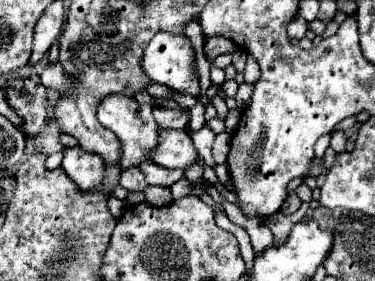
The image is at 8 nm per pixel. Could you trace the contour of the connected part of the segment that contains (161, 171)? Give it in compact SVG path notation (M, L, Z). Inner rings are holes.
M143 163L139 169L143 171L147 183L151 183L151 185L169 187L169 185L177 183L179 179L183 179L183 171L181 169L165 169L165 167L159 167L155 163Z

